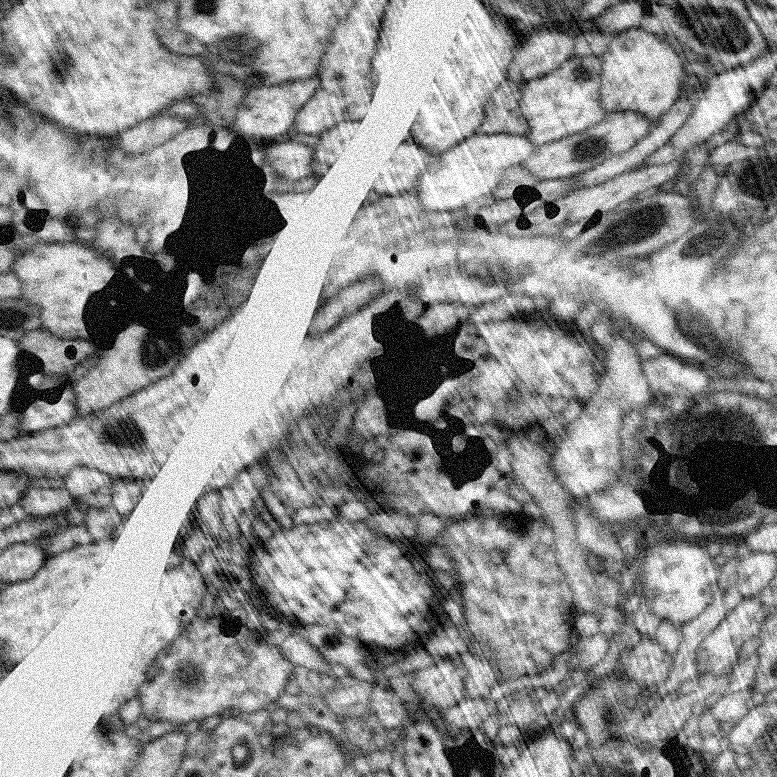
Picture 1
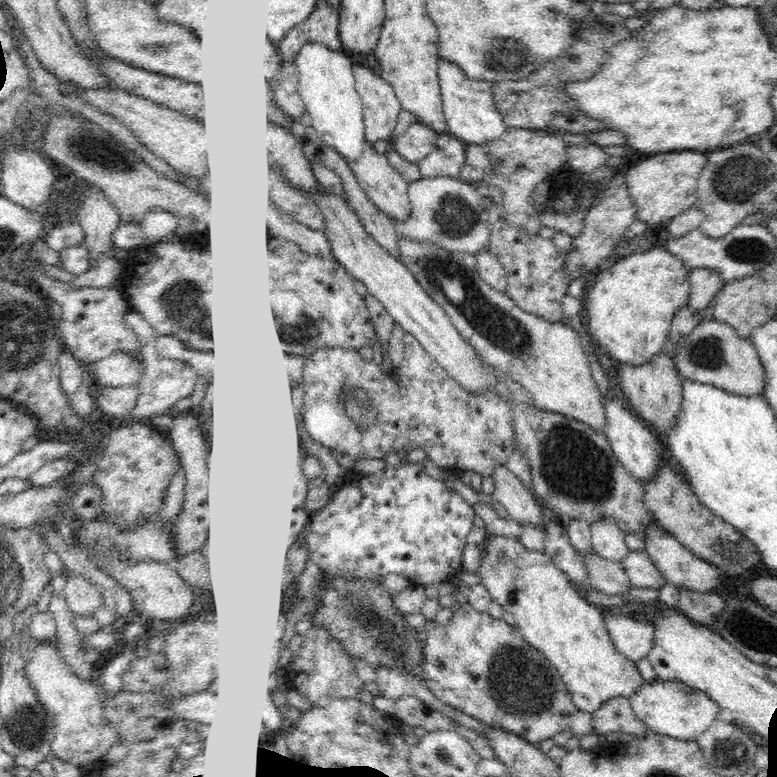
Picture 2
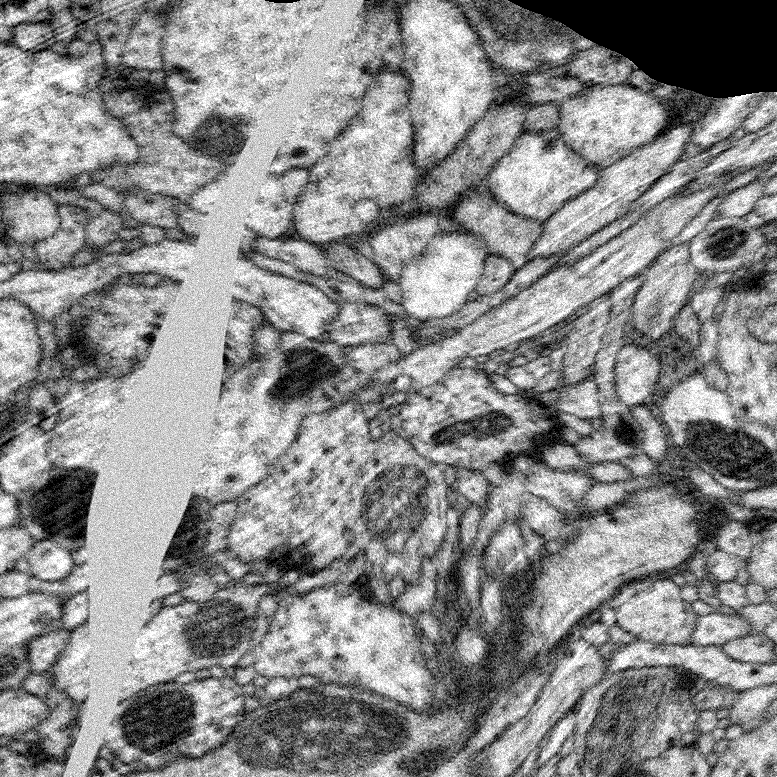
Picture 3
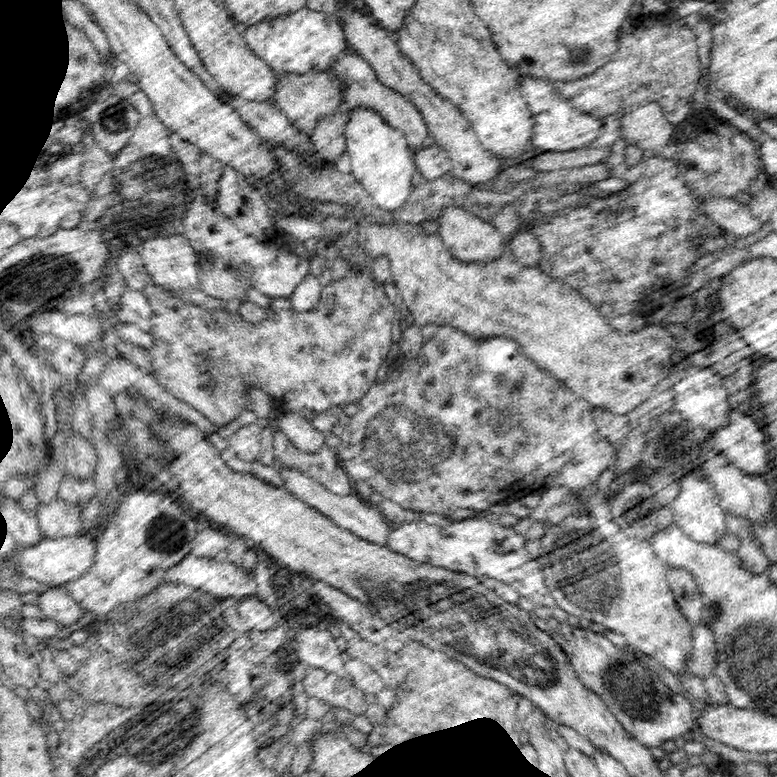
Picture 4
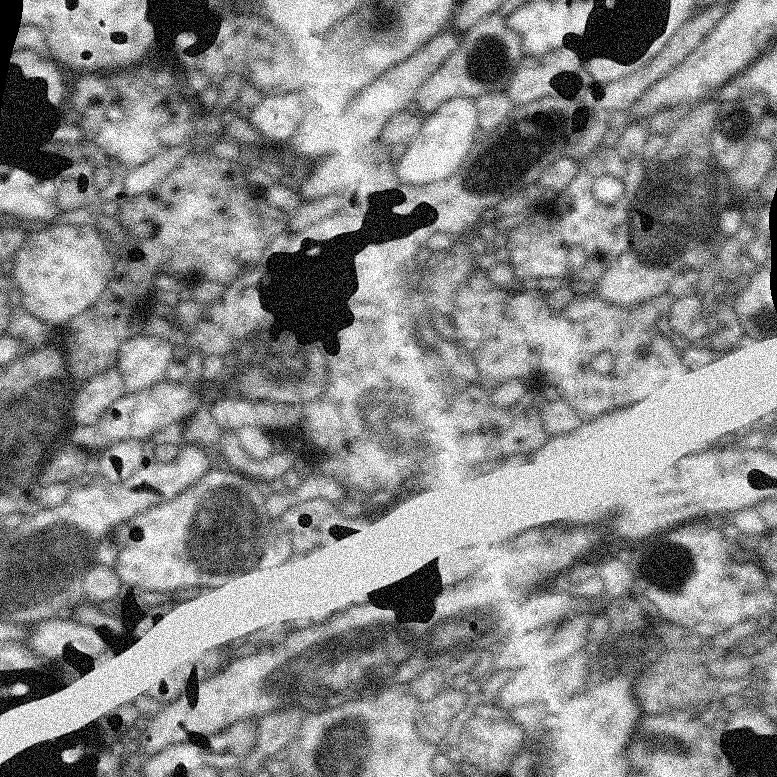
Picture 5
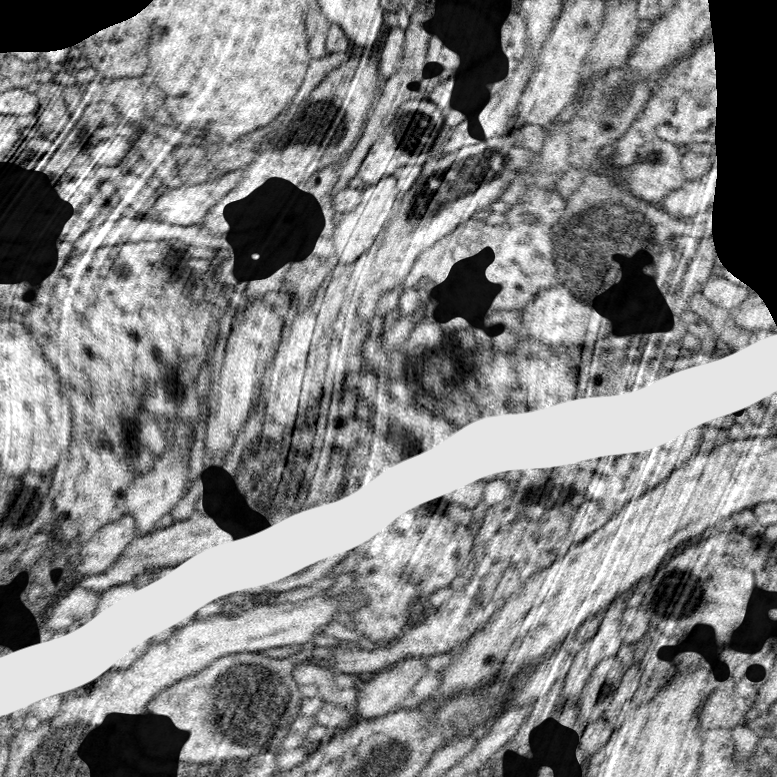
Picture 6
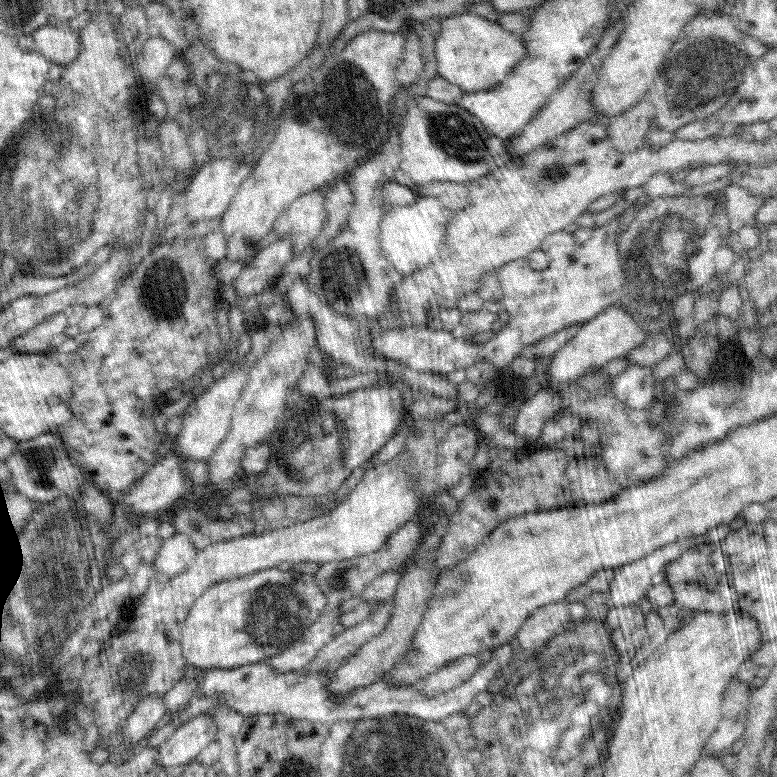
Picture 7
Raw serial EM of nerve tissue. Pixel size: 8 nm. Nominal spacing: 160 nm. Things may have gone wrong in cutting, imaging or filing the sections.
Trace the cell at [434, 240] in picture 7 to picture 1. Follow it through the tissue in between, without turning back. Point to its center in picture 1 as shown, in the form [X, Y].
[468, 171]

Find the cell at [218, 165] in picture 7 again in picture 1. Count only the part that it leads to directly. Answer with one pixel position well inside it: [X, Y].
[267, 113]

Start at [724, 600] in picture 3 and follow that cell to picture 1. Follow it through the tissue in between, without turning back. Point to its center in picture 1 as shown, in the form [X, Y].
[756, 572]

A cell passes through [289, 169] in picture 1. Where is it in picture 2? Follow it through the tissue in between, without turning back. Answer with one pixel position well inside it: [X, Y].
[418, 140]

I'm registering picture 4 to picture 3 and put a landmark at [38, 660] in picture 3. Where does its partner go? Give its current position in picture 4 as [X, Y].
[730, 664]

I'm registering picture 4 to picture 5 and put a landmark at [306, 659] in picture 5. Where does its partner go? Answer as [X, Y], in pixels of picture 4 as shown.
[508, 630]

